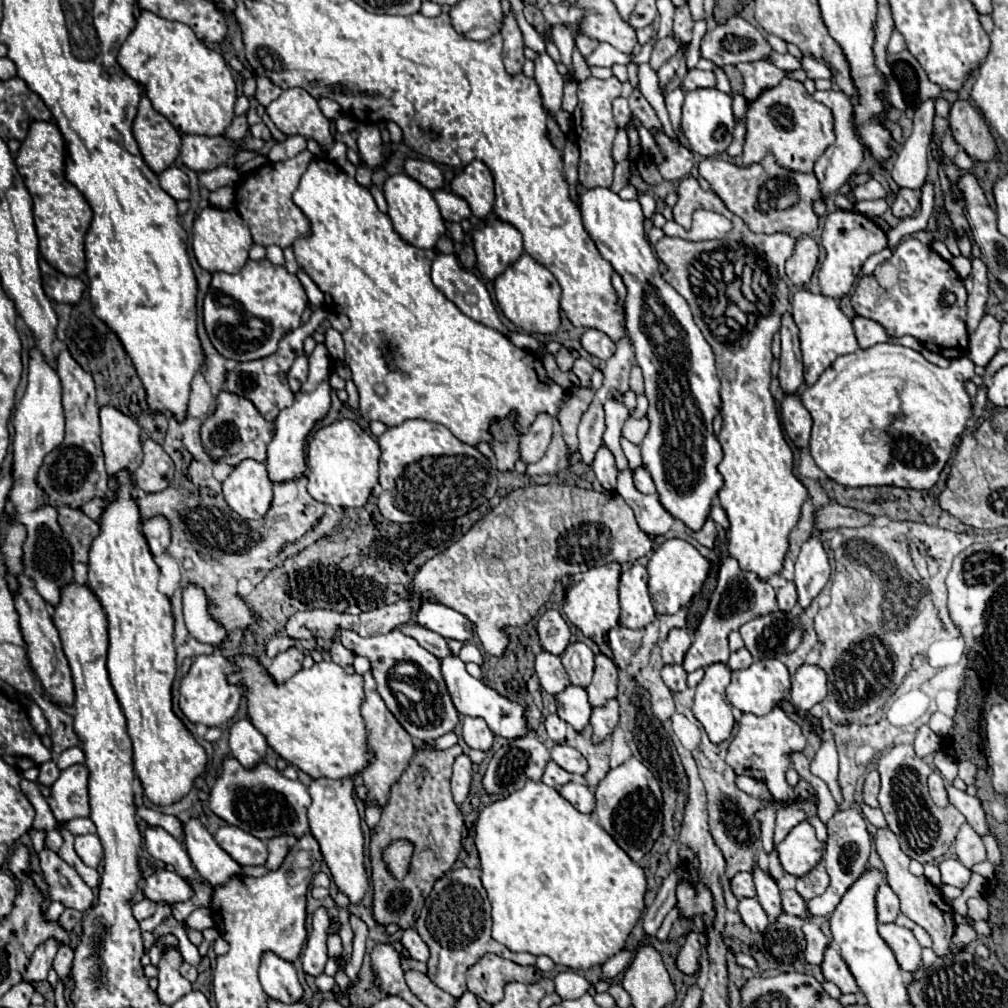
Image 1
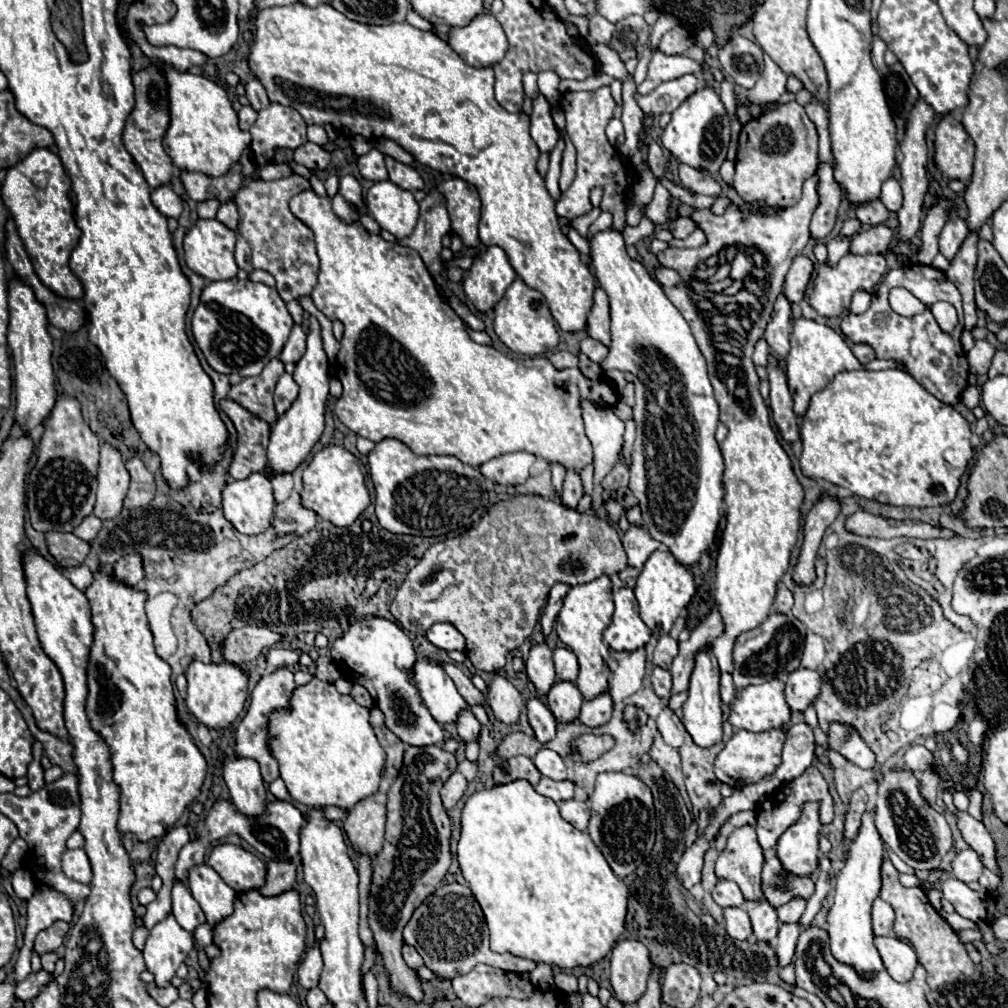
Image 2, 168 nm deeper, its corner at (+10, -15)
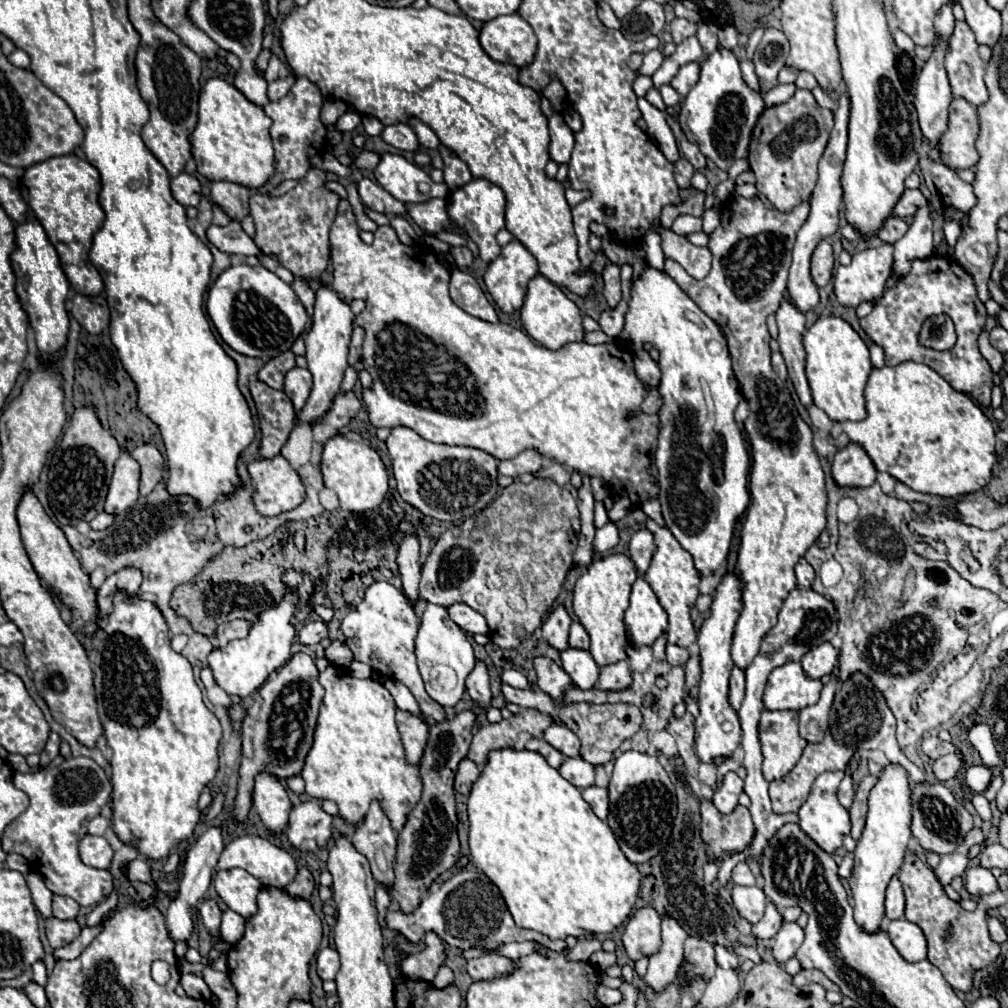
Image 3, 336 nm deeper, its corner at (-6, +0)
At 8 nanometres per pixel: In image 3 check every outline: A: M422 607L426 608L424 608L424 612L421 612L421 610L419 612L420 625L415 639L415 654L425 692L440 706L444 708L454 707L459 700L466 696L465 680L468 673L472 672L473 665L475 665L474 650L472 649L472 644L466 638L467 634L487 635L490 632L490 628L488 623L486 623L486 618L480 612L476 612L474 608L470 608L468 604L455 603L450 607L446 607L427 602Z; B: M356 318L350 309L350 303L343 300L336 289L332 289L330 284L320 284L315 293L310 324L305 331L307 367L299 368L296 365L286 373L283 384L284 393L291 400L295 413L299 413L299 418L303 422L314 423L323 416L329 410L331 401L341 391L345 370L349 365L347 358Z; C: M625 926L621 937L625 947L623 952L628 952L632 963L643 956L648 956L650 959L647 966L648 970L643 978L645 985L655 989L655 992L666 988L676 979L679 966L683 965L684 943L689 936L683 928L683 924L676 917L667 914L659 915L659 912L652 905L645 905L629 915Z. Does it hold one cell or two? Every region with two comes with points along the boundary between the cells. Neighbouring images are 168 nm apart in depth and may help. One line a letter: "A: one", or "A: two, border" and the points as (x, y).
A: two, border (448, 607), (448, 614), (467, 633)
B: two, border (307, 367), (311, 375), (312, 386), (300, 412)
C: two, border (661, 915), (660, 945), (648, 956)

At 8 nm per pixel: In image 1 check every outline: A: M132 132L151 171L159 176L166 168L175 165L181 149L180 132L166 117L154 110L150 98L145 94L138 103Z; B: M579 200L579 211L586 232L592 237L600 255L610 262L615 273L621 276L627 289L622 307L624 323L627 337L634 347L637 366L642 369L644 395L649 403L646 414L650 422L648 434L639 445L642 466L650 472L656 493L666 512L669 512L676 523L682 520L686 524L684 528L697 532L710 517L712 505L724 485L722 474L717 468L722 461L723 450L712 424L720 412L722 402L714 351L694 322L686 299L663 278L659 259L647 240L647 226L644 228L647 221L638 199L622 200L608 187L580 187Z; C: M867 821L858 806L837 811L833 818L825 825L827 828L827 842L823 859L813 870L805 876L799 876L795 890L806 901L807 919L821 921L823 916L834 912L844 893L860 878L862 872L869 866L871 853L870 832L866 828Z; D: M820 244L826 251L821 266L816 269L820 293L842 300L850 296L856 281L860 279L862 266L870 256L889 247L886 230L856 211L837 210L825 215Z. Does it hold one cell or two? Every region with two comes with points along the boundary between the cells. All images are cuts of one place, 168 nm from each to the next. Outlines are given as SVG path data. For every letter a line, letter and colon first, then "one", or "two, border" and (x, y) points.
A: one
B: one
C: two, border (820, 863), (828, 876), (828, 885), (820, 895), (816, 895), (806, 901)
D: one

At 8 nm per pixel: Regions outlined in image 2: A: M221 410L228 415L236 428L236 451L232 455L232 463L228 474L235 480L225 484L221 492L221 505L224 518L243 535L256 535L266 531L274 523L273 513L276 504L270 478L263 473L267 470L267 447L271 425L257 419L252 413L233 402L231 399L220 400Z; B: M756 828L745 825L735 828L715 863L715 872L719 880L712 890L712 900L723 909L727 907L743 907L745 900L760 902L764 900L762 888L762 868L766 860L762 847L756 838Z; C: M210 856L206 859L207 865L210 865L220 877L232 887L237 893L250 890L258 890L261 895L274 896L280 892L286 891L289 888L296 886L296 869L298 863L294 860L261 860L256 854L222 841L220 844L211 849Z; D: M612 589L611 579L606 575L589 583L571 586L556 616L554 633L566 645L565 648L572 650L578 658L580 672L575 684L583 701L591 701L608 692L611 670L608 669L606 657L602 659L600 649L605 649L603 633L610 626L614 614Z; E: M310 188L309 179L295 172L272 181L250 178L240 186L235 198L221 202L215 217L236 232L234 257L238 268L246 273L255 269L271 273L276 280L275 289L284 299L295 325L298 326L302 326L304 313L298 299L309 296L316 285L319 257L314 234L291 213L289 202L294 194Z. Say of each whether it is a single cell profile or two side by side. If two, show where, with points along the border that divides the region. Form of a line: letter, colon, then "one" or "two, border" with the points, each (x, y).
A: two, border (262, 473), (252, 472), (244, 478), (235, 480)
B: two, border (719, 878), (723, 877), (731, 880), (739, 888), (744, 900)
C: two, border (266, 861), (264, 864), (263, 883), (256, 889)
D: one
E: two, border (235, 198), (234, 201), (238, 214), (235, 230)

